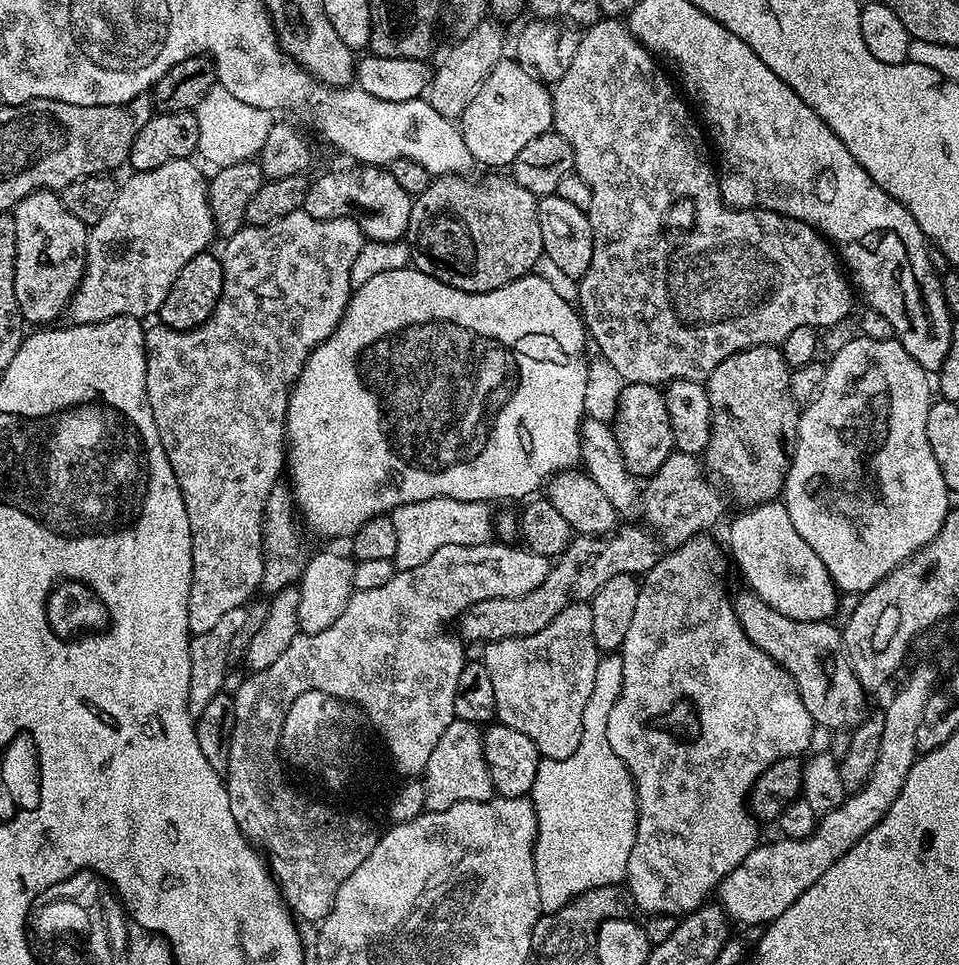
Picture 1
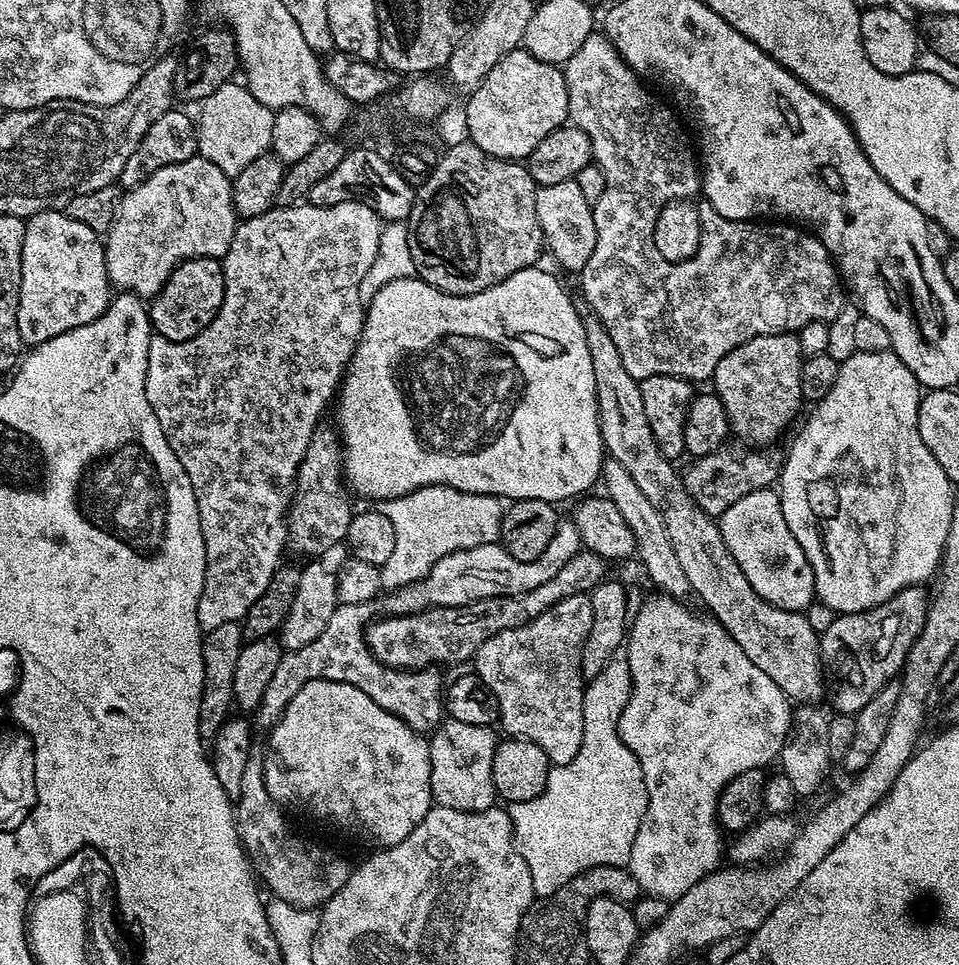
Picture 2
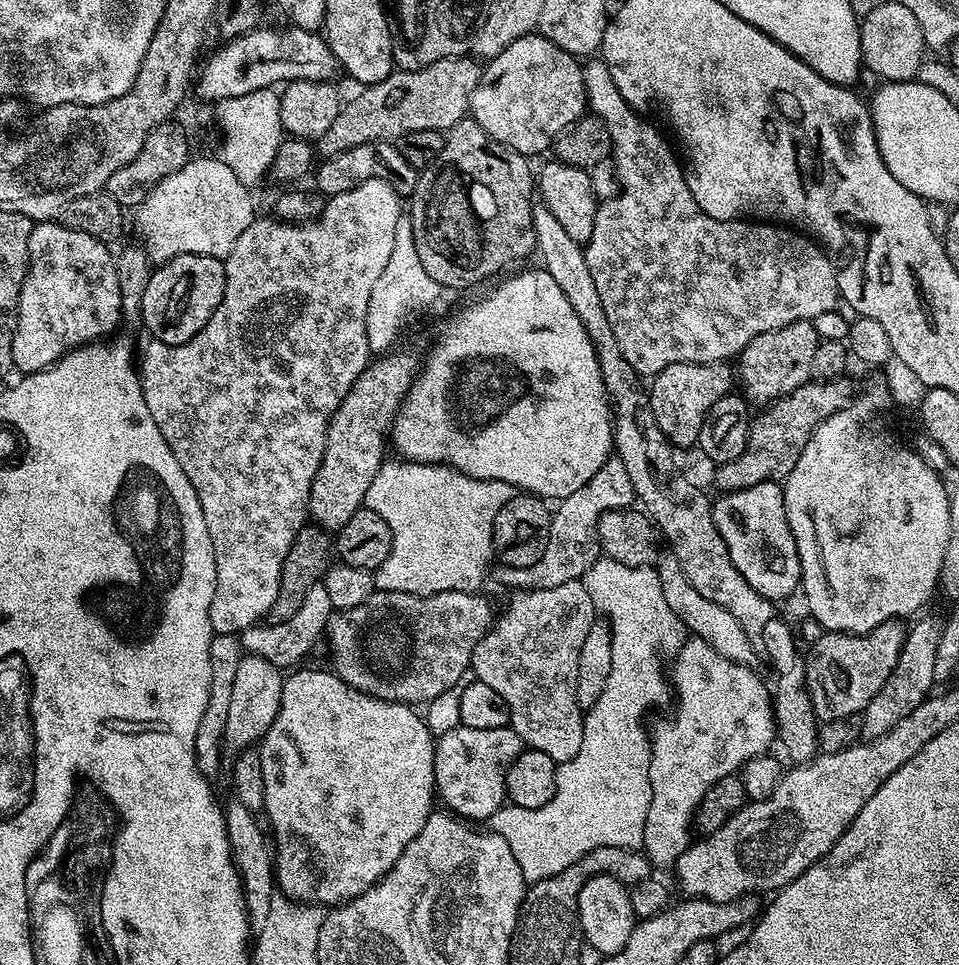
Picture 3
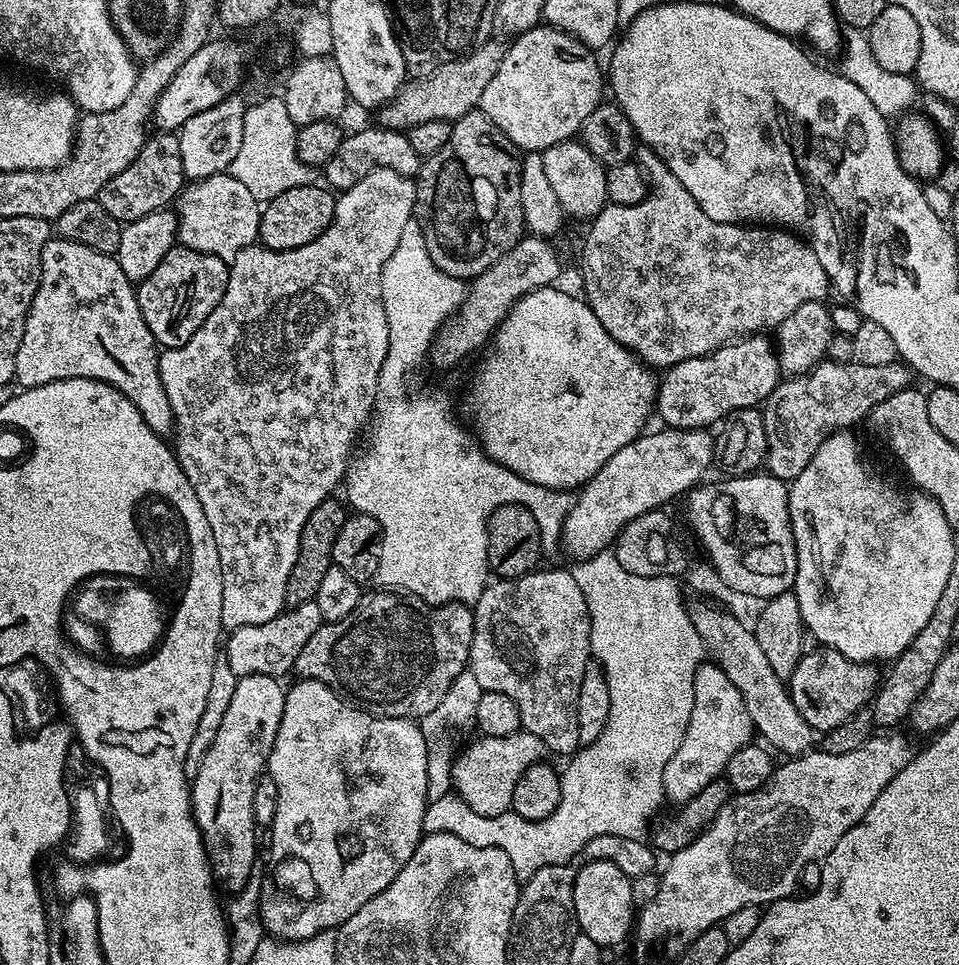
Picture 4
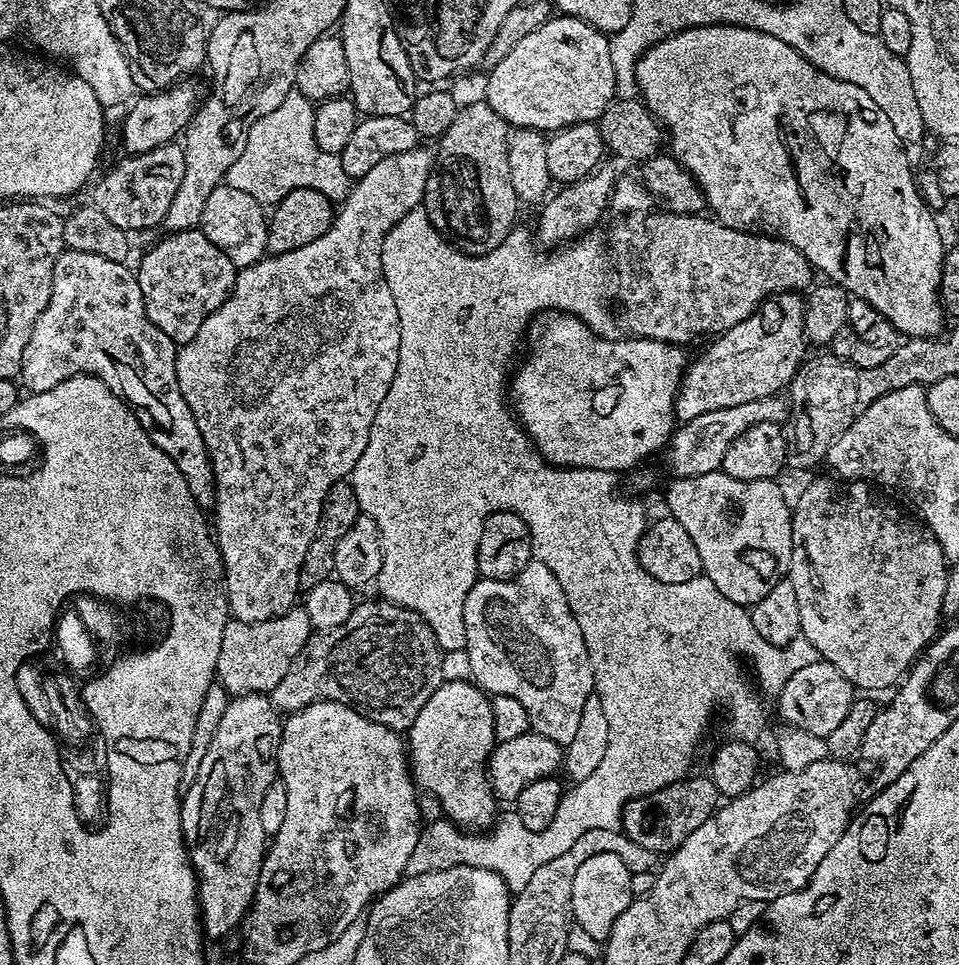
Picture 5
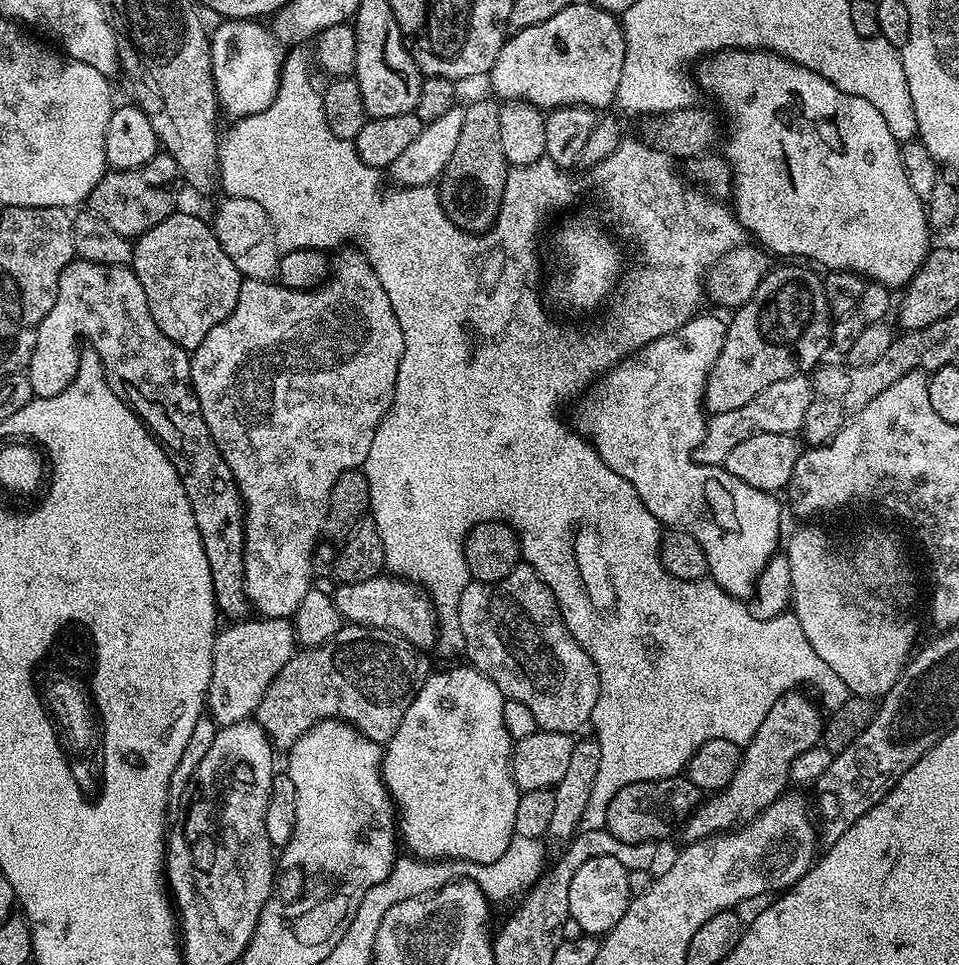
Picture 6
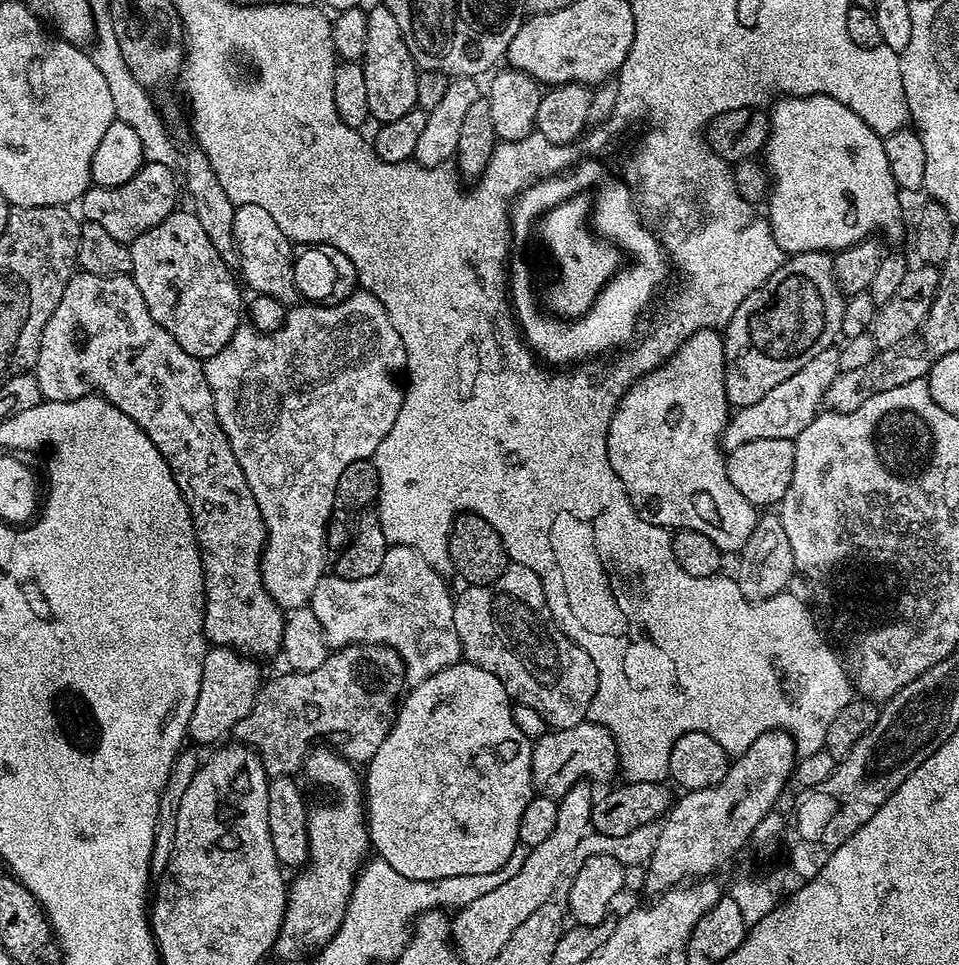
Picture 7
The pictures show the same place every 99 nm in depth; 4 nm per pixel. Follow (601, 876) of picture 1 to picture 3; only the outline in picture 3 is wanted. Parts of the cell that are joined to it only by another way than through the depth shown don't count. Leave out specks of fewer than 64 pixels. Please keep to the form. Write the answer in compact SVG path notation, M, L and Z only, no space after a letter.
M601 558L594 562L594 566L590 566L582 582L594 602L597 613L602 614L612 632L612 649L614 652L620 652L620 668L610 670L610 678L606 686L602 686L598 702L594 702L594 706L584 712L582 747L578 749L578 754L574 754L574 758L557 767L554 798L550 798L546 806L538 806L534 810L526 810L508 802L492 816L491 831L506 838L510 851L529 885L542 882L554 874L562 874L566 866L574 866L578 858L602 846L643 849L646 814L650 810L652 797L652 741L646 724L644 728L644 715L655 704L662 703L667 696L669 699L670 680L666 675L666 660L664 664L663 656L671 657L679 652L686 639L684 623L676 617L674 610L670 610L670 606L666 606L662 582L658 582L655 567L631 568L622 566L622 562Z

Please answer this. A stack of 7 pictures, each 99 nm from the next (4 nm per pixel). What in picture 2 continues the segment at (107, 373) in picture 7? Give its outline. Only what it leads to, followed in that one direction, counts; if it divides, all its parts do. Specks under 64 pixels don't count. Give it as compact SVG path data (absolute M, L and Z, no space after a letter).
M49 210L27 217L22 238L22 282L18 302L18 334L21 345L35 346L94 322L109 308L114 289L108 283L104 240L90 226L74 222L63 211Z

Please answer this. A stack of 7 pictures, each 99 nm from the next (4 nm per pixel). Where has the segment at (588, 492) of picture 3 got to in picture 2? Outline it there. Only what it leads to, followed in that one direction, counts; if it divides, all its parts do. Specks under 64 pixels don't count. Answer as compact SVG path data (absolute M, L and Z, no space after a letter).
M570 518L559 521L556 533L550 539L545 552L534 561L518 561L500 542L463 548L440 558L418 582L391 589L383 597L383 611L393 616L408 616L412 612L424 612L428 608L473 604L491 596L526 594L526 590L534 590L537 586L542 586L542 582L550 582L550 578L554 578L554 574L558 574L558 570L562 570L562 566L566 566L566 562L570 562L570 558L574 558L574 554L581 550L576 523Z

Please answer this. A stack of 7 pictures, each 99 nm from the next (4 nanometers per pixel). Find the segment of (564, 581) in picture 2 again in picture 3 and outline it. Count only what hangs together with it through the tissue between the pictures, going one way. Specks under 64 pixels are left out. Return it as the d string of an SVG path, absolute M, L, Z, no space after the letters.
M376 590L373 591L370 598L366 598L366 602L362 602L353 608L337 611L328 619L326 644L328 640L328 648L332 651L332 664L330 664L330 668L331 671L336 673L338 678L342 678L342 682L346 682L351 688L357 688L359 692L365 692L379 700L421 706L420 704L426 703L427 700L438 699L443 692L450 691L452 687L455 689L465 679L464 671L467 673L470 668L470 650L475 648L485 632L491 628L493 619L494 611L492 612L492 604L480 592L439 592L433 596L415 596L409 592L382 592Z

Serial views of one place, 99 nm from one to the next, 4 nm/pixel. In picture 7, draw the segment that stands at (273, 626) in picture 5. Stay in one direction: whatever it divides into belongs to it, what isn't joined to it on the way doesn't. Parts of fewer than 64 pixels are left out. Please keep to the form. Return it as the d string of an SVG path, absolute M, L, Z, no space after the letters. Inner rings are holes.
M209 647L204 653L202 666L202 686L198 690L198 702L194 714L190 714L188 736L196 739L197 745L223 741L224 735L235 729L236 723L250 714L256 696L260 692L262 675L255 659L245 658L233 648ZM221 739L221 740L220 740ZM215 740L220 740L216 741ZM200 743L200 744L199 744Z

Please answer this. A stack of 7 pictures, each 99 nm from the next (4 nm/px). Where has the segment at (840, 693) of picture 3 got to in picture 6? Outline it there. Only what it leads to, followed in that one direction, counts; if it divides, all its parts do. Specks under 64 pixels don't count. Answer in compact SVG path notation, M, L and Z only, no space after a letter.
M800 690L790 691L778 698L774 706L770 706L770 714L762 718L762 726L758 726L754 738L750 738L743 749L734 778L730 778L723 790L709 795L684 824L682 836L685 836L685 841L705 840L708 836L731 832L750 823L760 811L769 808L779 796L785 795L787 788L784 787L789 787L788 775L794 758L817 747L824 731L825 717L820 716L817 701L807 700L803 694Z

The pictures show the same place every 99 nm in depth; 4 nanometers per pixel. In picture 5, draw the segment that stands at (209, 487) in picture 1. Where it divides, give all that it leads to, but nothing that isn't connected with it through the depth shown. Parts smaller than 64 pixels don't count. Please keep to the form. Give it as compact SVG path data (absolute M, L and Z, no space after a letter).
M418 146L406 154L390 154L390 158L382 158L378 166L373 166L367 174L351 185L348 195L335 213L332 225L320 238L288 253L265 255L264 259L239 269L228 300L222 302L218 310L211 312L206 322L202 322L202 326L198 326L198 334L194 334L192 341L179 345L176 354L178 390L182 390L186 406L190 406L194 422L198 422L198 434L202 434L202 442L208 447L208 457L212 460L212 473L216 483L214 539L220 547L220 557L224 563L224 586L228 594L231 619L266 622L270 618L286 614L294 607L302 592L302 558L306 558L306 550L310 550L310 542L320 529L322 502L330 486L351 477L358 458L362 458L362 450L366 450L370 426L374 426L374 414L378 414L378 406L382 406L382 398L386 398L386 390L390 390L390 382L394 382L400 349L398 306L394 306L394 294L390 294L390 286L382 270L382 246L386 234L390 234L393 226L407 216L410 210L421 207L433 163L433 153L427 152L424 146Z

